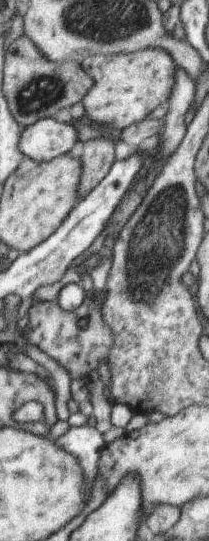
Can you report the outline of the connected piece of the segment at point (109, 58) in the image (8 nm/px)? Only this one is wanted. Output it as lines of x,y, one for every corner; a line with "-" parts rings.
151,47
135,53
90,55
83,60
83,68
94,79
94,86
81,102
94,124
107,124
119,130
143,122
157,106
167,102
175,90
176,64
161,48

